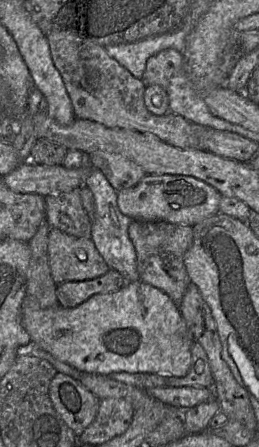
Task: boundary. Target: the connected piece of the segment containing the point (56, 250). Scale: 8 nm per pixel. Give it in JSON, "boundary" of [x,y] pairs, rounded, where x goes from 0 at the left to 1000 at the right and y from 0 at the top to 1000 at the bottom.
{"boundary":[[[216,510],[189,515],[181,568],[216,638],[351,626],[425,604],[351,532],[290,530]]]}

